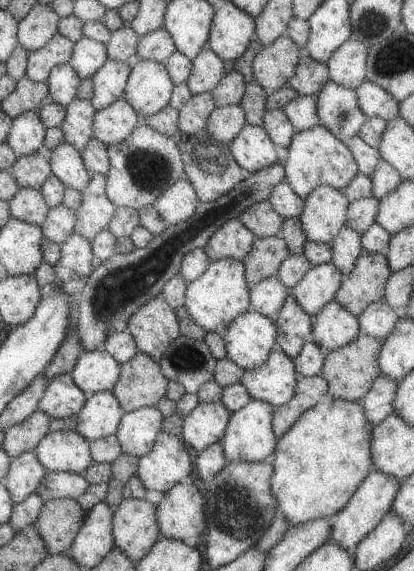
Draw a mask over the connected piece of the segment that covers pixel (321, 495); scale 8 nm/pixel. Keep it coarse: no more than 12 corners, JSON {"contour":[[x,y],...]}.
{"contour":[[321,400],[264,459],[288,526],[329,519],[372,470],[358,401]]}

